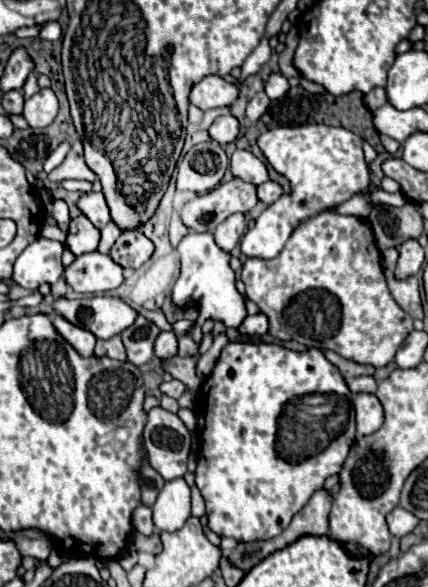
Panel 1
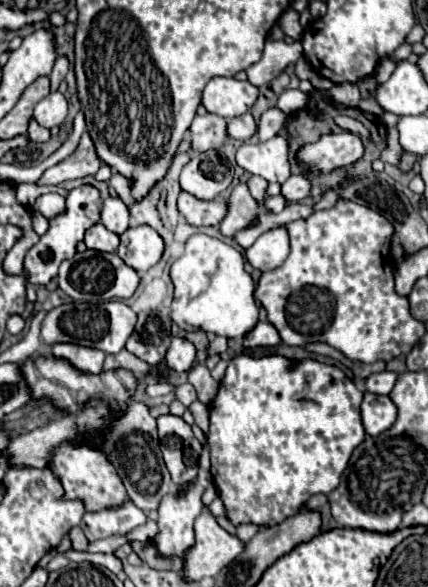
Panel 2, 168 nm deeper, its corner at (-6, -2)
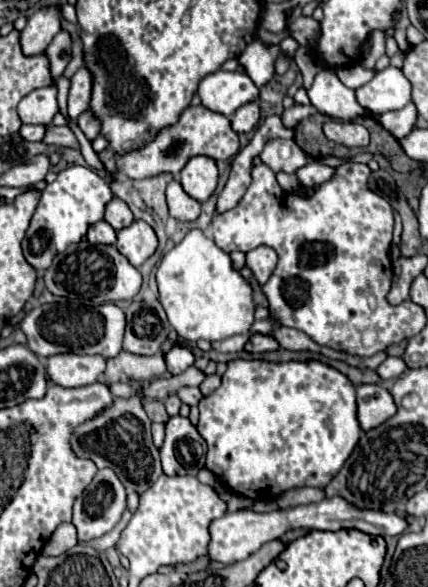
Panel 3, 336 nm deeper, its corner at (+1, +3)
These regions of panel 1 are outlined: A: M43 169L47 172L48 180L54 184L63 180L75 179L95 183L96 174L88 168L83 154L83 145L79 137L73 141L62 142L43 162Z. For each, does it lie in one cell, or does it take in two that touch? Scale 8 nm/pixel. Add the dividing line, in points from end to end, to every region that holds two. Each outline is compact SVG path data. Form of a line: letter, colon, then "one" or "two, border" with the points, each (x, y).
A: two, border (70, 142), (70, 147), (61, 162), (47, 173)

